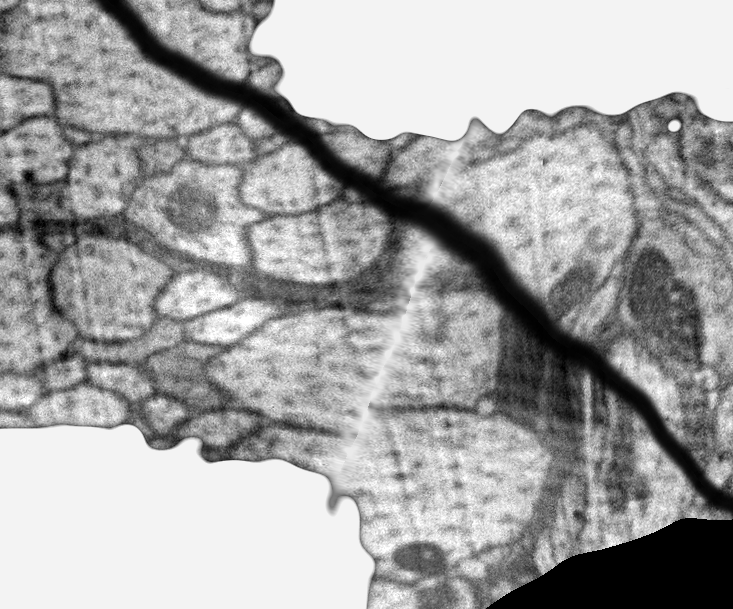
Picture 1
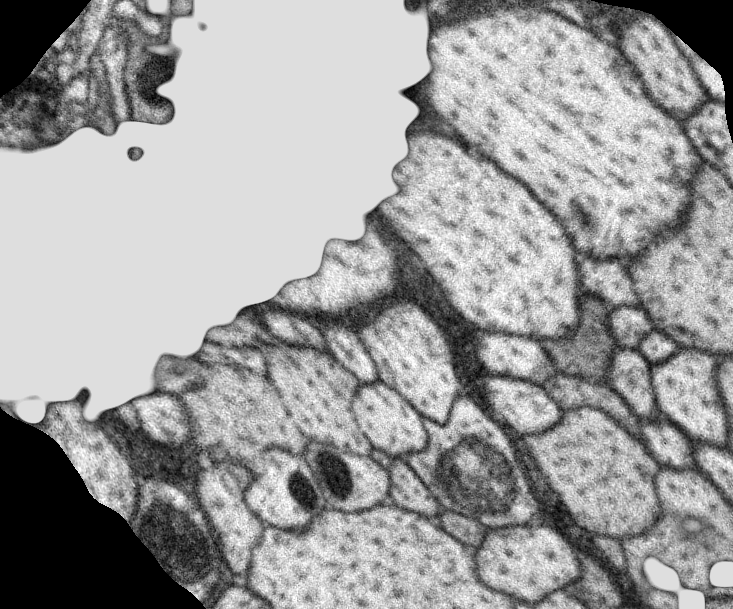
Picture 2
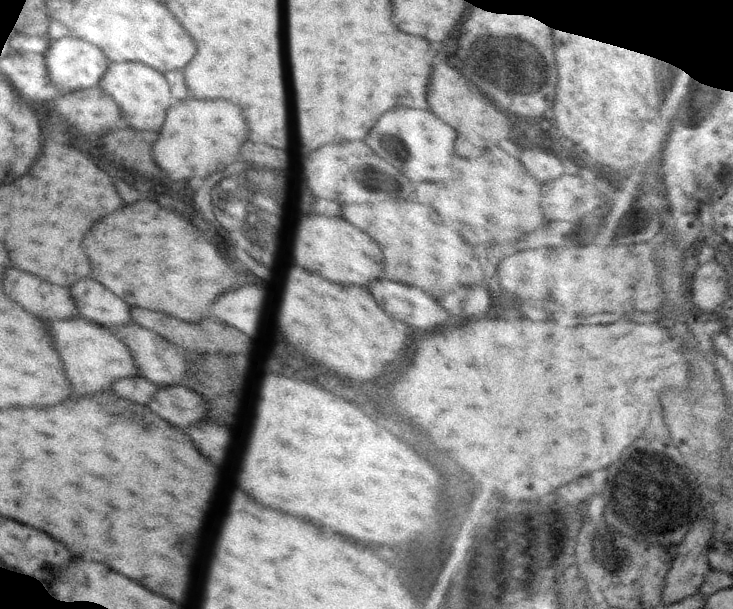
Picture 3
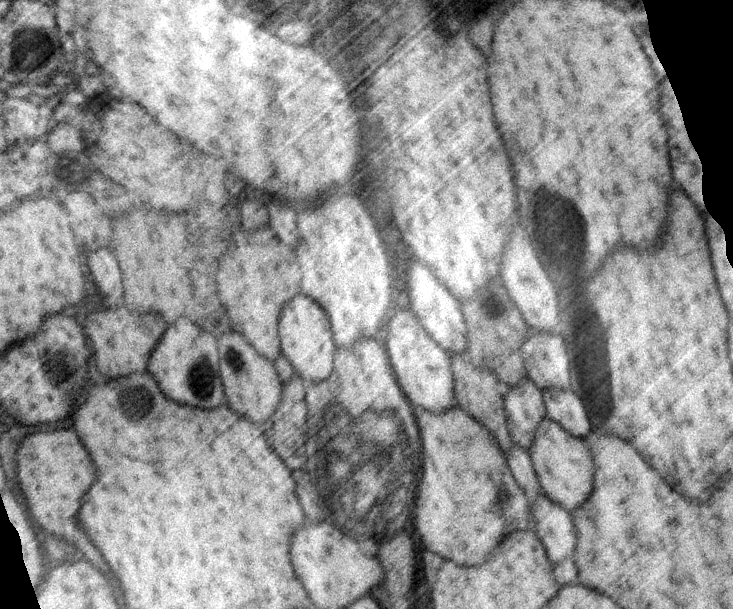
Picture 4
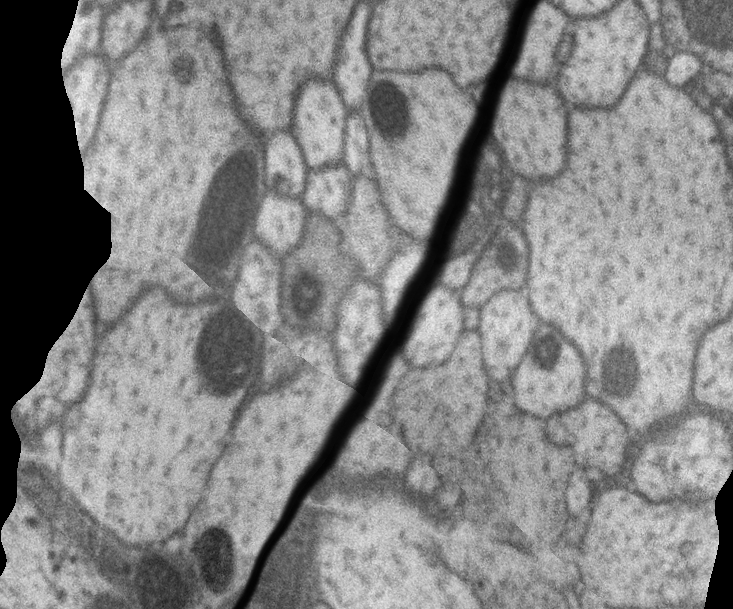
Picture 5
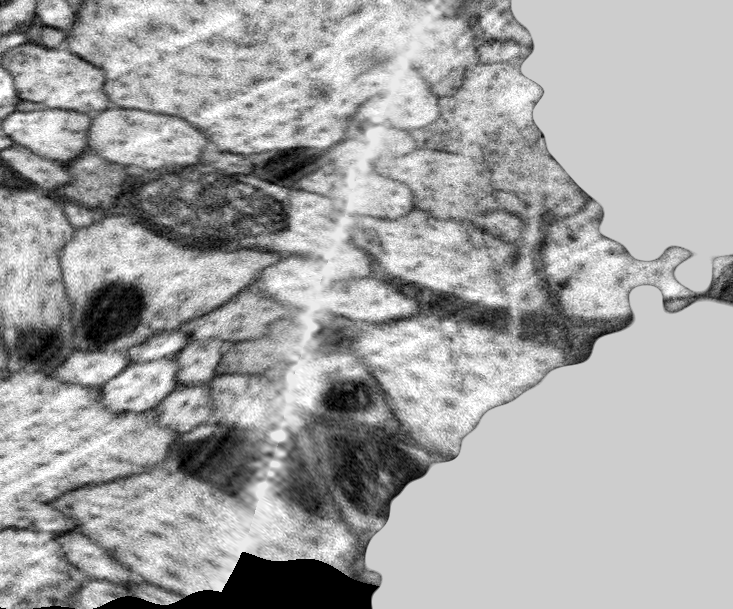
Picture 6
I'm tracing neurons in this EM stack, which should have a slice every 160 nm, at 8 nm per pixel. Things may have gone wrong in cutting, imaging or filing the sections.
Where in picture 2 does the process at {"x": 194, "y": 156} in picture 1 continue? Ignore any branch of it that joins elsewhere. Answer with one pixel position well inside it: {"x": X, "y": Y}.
{"x": 410, "y": 492}

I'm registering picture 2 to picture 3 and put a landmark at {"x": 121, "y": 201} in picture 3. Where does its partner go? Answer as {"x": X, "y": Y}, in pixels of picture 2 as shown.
{"x": 604, "y": 533}

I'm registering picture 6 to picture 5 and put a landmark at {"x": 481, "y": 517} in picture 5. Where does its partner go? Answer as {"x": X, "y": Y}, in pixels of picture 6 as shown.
{"x": 508, "y": 169}

